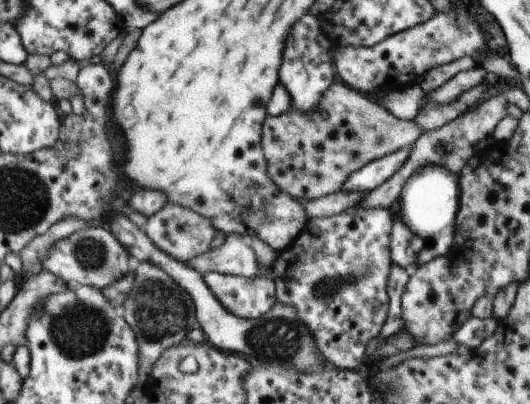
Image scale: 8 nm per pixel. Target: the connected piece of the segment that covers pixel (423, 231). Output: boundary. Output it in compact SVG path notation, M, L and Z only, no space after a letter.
M428 164L418 168L406 181L401 189L401 195L395 204L394 213L400 221L405 223L408 228L418 237L423 239L423 248L417 257L417 263L412 268L420 264L429 262L431 259L444 256L452 245L456 234L456 217L460 207L460 186L457 182L458 174L442 166Z

